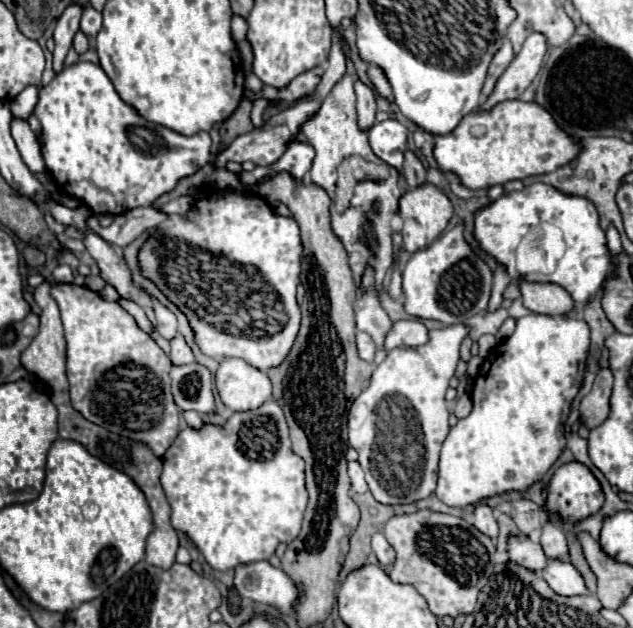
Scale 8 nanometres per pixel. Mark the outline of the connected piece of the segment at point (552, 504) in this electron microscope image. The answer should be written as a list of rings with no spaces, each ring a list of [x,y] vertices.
[[[569,462],[555,470],[555,474],[547,486],[547,500],[543,506],[547,516],[557,516],[567,524],[577,524],[581,520],[593,516],[601,506],[603,506],[603,492],[589,468],[585,468],[581,462]]]

